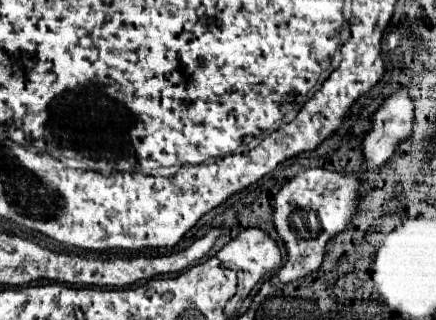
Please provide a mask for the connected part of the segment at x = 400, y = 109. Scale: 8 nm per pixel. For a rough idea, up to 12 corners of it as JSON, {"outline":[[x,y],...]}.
{"outline":[[406,87],[370,115],[364,171],[386,165],[410,139],[414,103]]}

